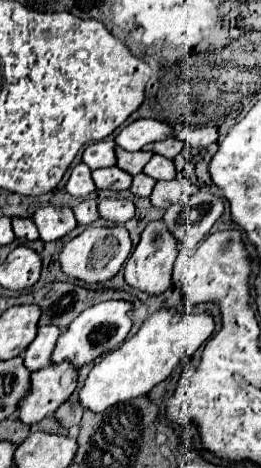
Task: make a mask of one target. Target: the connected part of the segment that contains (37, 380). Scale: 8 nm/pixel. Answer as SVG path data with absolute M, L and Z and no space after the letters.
M69 361L31 373L29 395L25 395L21 401L17 419L31 425L53 415L53 411L75 391L75 385L77 371Z

